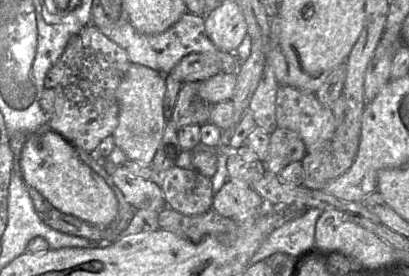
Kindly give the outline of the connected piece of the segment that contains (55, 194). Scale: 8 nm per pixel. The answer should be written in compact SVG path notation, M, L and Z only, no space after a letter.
M48 126L27 138L19 168L26 185L35 188L59 211L96 227L107 227L116 219L119 206L113 190L79 158L78 150L68 140Z

